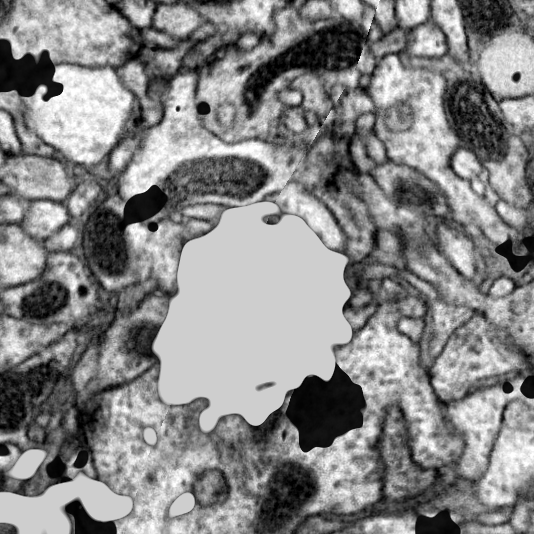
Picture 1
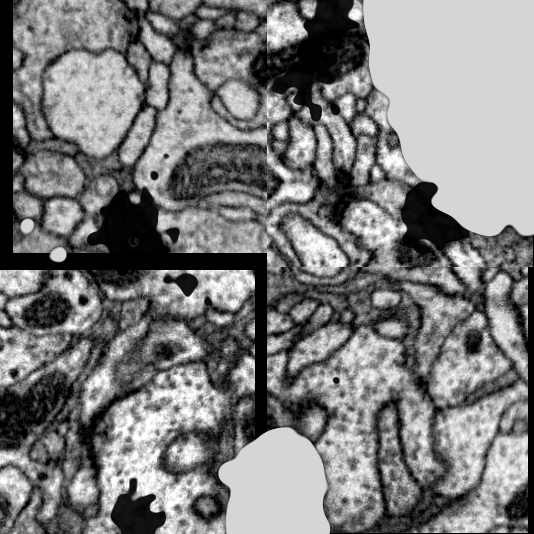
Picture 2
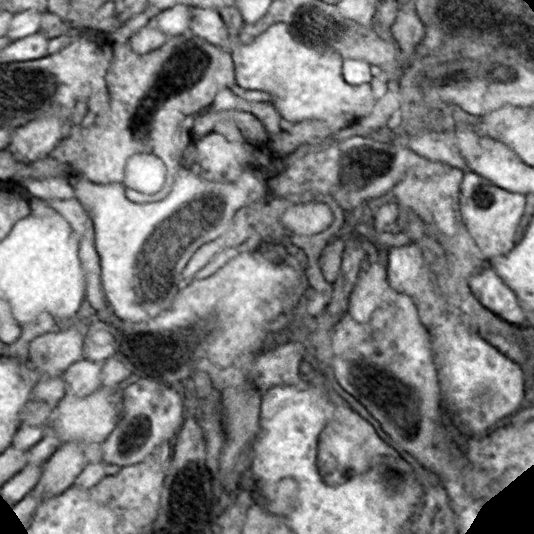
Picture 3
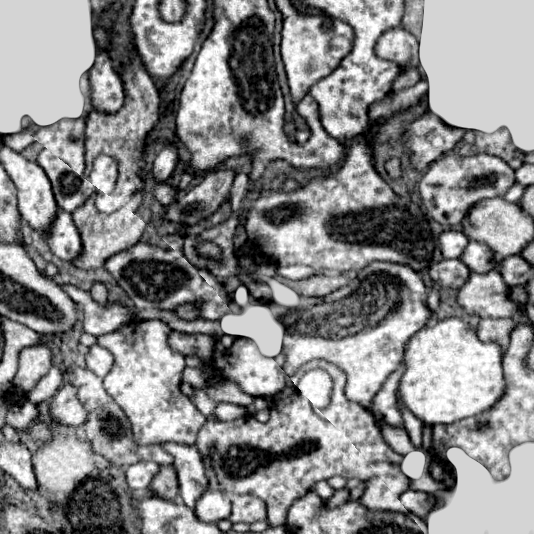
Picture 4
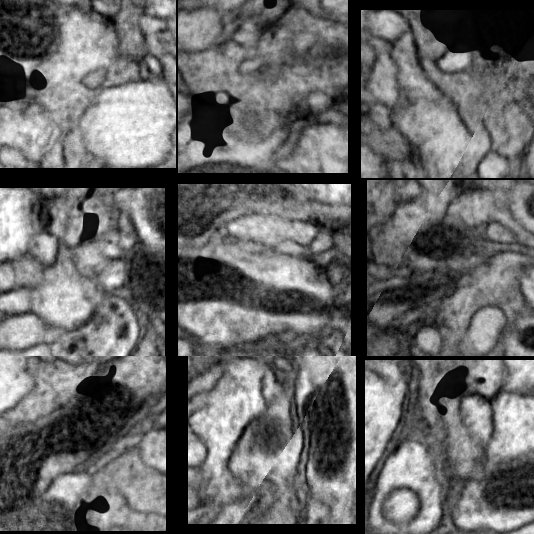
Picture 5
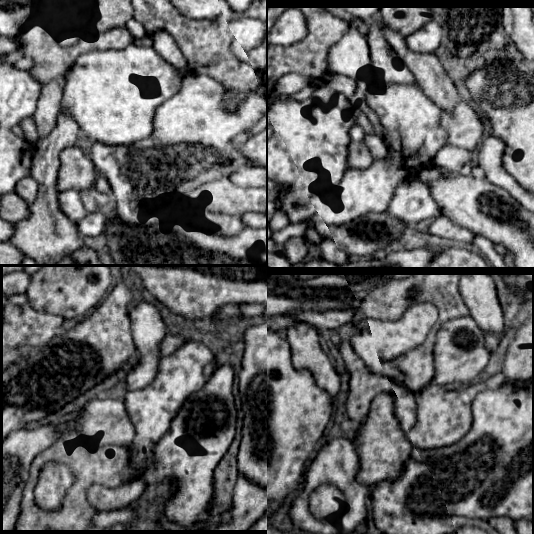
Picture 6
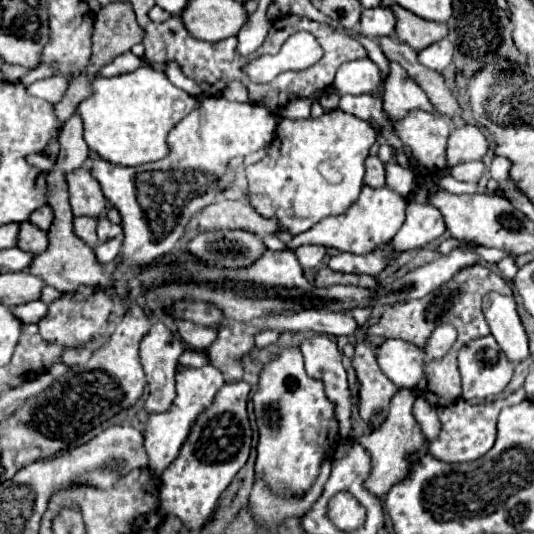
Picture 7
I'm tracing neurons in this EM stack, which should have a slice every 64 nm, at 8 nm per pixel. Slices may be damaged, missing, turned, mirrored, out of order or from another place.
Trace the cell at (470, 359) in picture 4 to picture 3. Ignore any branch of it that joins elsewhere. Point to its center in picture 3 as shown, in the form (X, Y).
(35, 267)

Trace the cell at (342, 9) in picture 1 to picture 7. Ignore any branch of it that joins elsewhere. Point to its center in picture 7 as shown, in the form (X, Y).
(379, 22)

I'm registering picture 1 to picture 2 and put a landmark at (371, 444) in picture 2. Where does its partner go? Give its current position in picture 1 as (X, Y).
(371, 429)

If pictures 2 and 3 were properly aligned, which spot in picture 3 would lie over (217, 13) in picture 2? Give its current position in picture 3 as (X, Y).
(75, 123)

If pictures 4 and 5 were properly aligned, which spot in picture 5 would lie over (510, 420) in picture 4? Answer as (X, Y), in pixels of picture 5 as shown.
(68, 82)

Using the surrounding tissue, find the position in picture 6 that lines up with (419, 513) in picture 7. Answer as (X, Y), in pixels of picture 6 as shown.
(400, 508)

